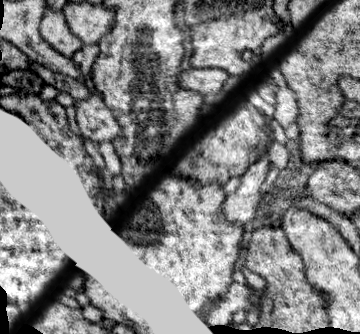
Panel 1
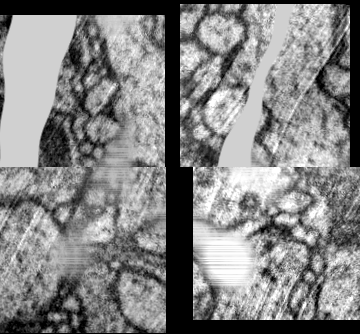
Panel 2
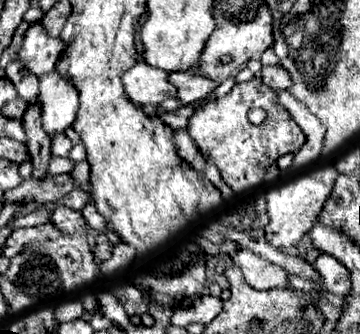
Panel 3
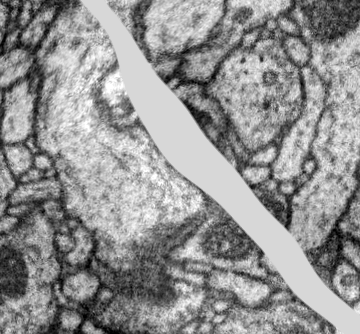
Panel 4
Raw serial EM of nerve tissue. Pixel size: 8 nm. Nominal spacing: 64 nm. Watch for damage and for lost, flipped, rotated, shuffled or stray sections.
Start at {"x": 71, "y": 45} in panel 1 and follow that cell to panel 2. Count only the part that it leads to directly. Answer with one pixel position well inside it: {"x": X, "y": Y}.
{"x": 190, "y": 54}

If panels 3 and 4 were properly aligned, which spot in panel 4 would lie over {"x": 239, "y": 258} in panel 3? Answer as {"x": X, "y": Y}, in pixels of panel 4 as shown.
{"x": 236, "y": 283}

